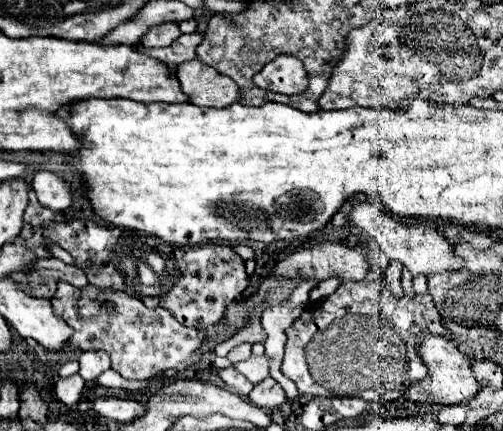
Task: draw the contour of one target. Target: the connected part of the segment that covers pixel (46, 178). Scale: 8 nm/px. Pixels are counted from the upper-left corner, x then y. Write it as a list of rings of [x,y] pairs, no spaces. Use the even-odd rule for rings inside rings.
[[[37,171],[33,177],[33,189],[39,203],[51,209],[67,209],[73,201],[73,187],[53,171]]]

